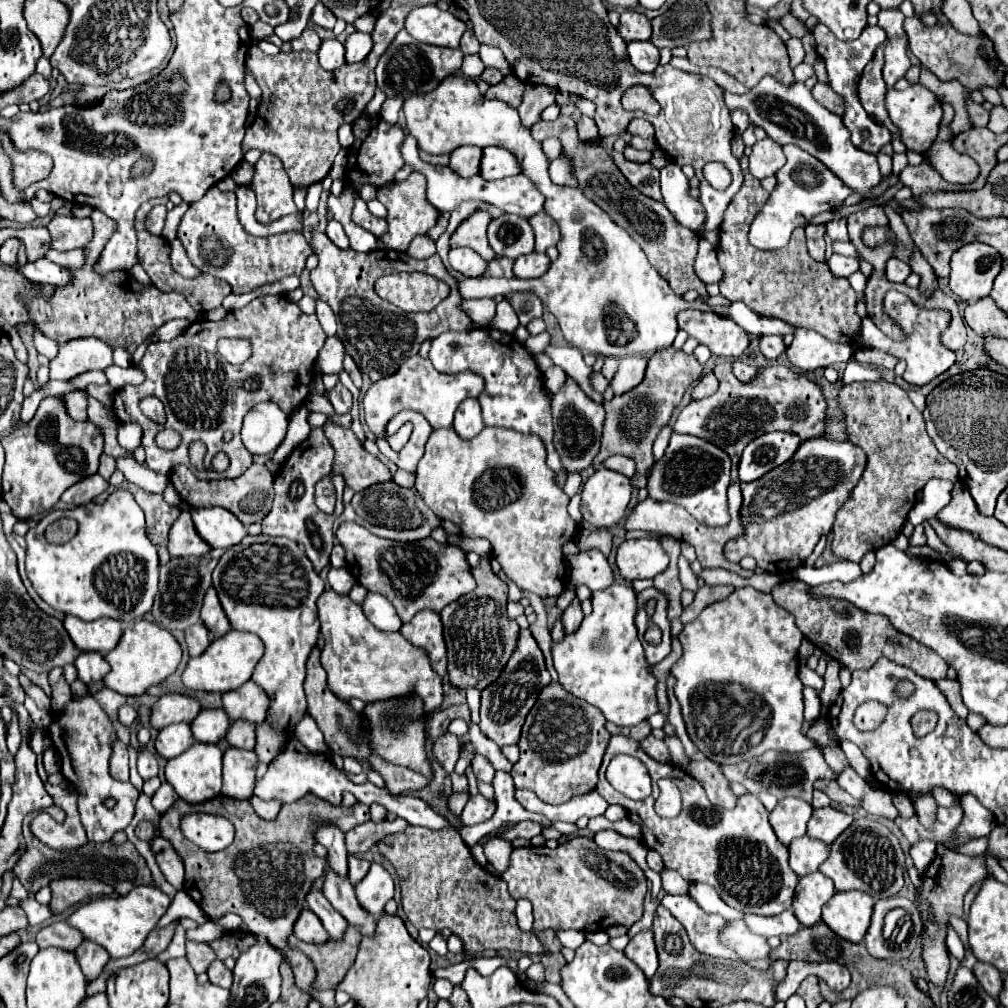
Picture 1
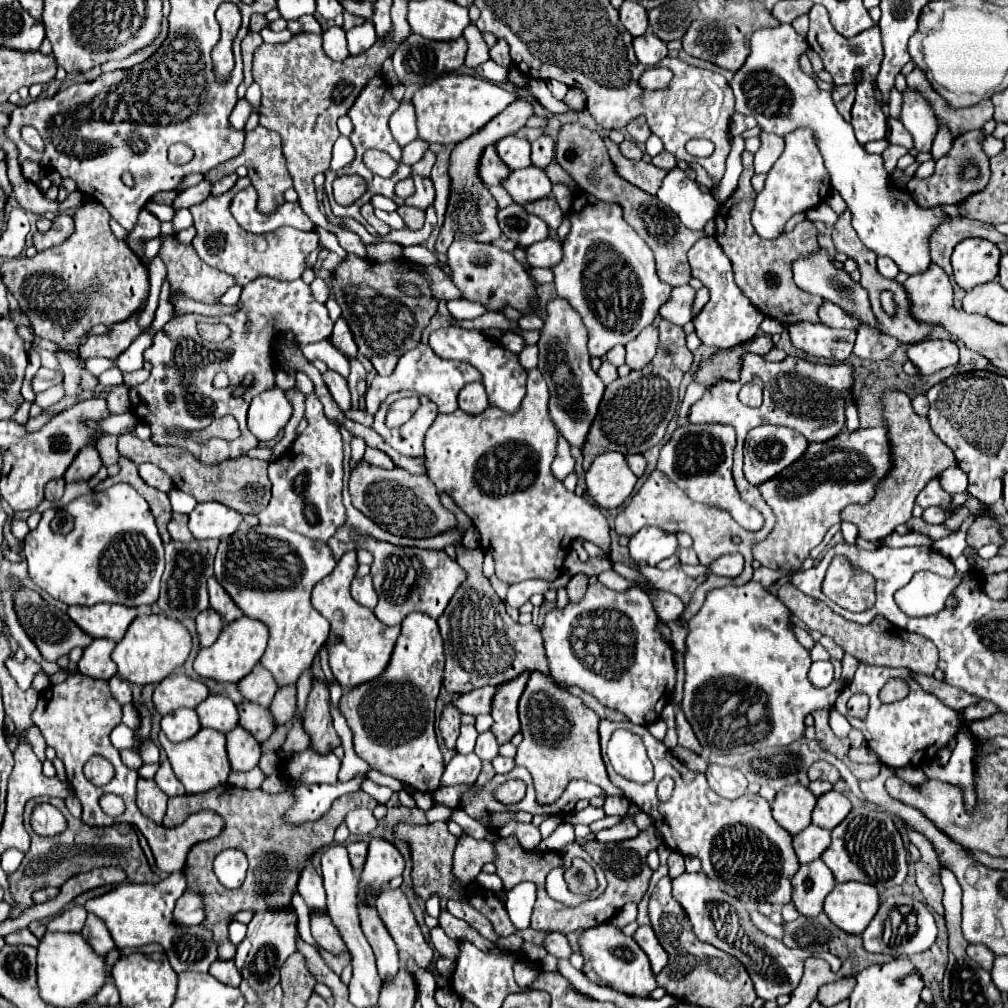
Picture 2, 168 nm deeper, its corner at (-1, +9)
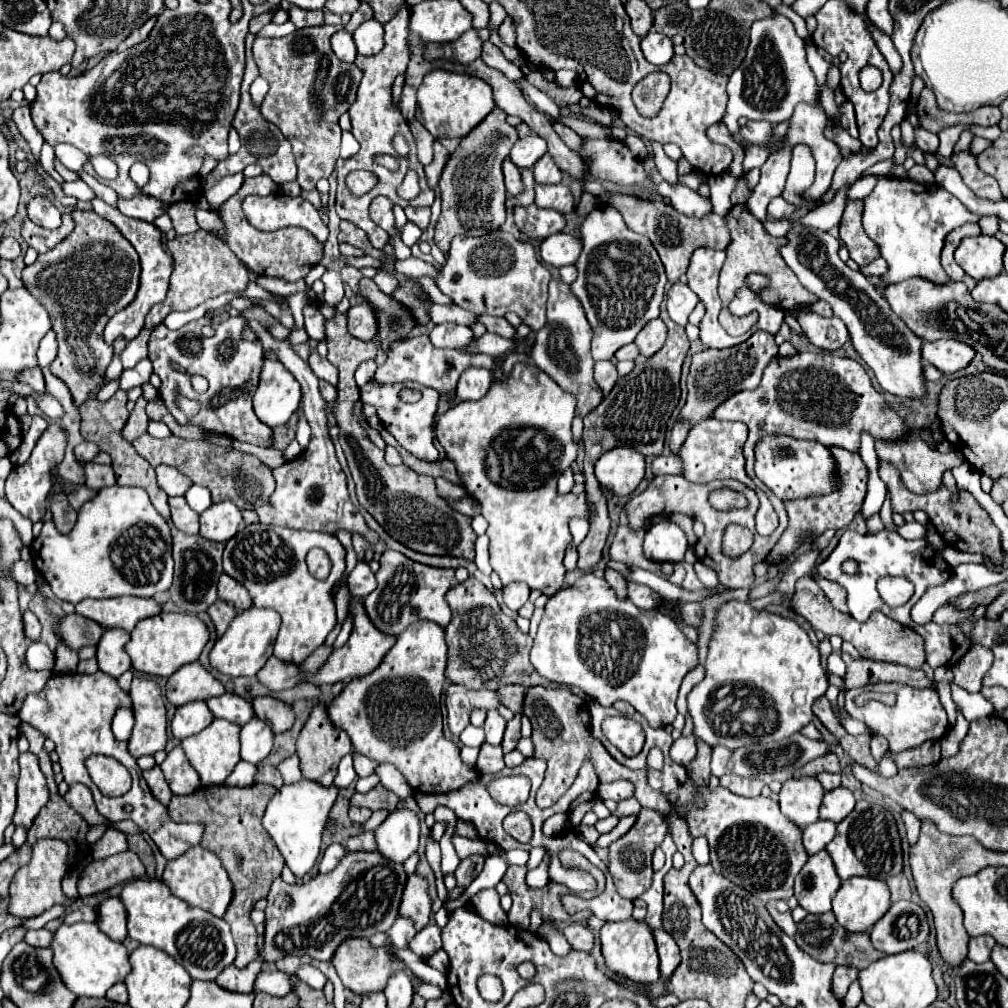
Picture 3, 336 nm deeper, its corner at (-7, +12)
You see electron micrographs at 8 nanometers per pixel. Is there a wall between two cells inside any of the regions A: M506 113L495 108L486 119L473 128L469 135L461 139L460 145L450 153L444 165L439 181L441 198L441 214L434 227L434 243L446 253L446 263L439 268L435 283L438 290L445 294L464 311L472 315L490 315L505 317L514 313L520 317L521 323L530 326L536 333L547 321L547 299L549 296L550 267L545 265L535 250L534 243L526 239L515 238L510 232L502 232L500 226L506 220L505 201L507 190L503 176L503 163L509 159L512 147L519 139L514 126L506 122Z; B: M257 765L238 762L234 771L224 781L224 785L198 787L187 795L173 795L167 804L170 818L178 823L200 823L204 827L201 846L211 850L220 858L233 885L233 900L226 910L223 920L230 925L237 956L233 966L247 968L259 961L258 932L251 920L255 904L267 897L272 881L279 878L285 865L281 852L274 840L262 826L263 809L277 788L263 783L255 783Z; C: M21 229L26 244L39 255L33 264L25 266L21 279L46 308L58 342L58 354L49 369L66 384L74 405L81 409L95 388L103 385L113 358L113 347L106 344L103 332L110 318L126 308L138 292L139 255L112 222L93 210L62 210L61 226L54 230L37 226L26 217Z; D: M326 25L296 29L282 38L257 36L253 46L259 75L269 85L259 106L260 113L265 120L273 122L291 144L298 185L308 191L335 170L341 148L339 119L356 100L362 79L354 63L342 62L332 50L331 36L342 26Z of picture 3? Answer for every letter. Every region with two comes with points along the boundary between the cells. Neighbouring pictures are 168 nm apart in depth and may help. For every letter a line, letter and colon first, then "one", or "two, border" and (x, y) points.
A: two, border (499, 229), (478, 236), (457, 234), (450, 241), (447, 253)
B: two, border (254, 783), (244, 786), (224, 785)
C: two, border (70, 210), (73, 228), (48, 251), (38, 254)
D: one

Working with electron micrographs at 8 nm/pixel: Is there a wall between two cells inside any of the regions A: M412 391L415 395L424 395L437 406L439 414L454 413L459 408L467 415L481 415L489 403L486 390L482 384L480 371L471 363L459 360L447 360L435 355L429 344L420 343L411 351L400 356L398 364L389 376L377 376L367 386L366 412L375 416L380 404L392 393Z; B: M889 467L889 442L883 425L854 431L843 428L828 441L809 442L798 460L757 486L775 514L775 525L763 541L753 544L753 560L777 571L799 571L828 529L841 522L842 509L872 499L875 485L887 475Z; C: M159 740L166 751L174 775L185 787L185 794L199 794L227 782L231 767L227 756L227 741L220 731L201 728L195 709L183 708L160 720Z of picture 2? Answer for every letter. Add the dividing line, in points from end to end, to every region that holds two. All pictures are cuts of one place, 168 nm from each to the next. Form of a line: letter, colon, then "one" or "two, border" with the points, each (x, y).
A: two, border (481, 382), (469, 382), (458, 392), (456, 395), (456, 405), (458, 407)
B: one
C: two, border (201, 728), (189, 738), (180, 742), (173, 742), (161, 733)

